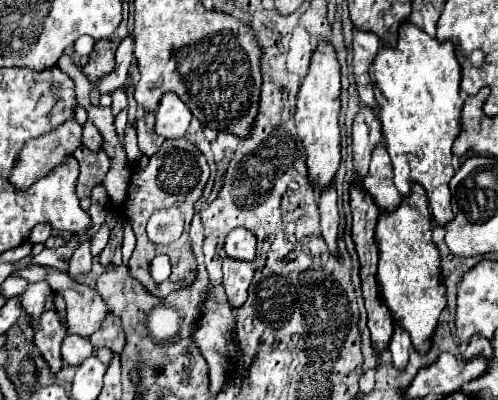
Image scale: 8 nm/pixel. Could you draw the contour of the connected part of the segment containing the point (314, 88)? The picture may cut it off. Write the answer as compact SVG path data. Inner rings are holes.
M320 42L312 54L310 70L300 86L298 92L298 110L296 110L296 128L298 136L302 138L302 144L308 154L308 172L310 172L310 182L326 188L336 176L336 170L340 166L340 126L338 124L340 102L340 64L336 50L332 42Z

